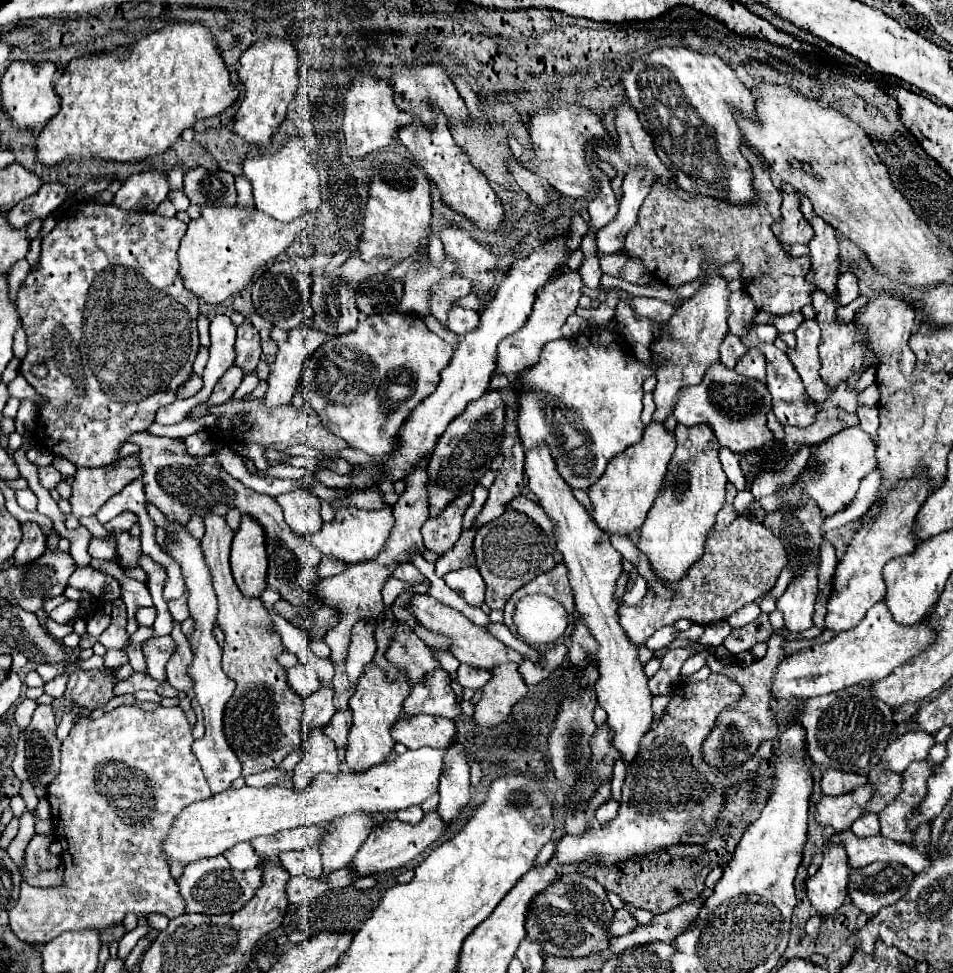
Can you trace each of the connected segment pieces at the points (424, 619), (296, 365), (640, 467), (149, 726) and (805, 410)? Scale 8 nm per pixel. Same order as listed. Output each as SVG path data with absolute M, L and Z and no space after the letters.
M413 594L409 598L409 606L411 614L419 620L419 624L423 624L425 628L433 630L433 632L439 632L439 634L445 634L453 646L451 646L451 654L459 660L459 662L465 662L473 668L481 668L481 670L495 670L497 666L505 664L505 662L515 662L515 664L521 664L525 662L525 656L515 652L513 648L505 646L503 642L499 642L497 638L493 638L483 626L477 626L473 624L471 620L467 620L461 612L453 610L451 606L445 606L441 604L439 600L435 600L433 596L429 594Z
M311 326L293 328L289 332L287 342L279 344L277 358L271 366L269 388L263 398L267 408L279 408L291 404L297 382L301 378L301 364L331 336L321 336L321 332L313 332Z
M653 422L645 428L643 440L639 444L607 464L605 474L587 490L593 504L593 520L601 530L617 536L629 536L633 530L641 528L649 508L655 502L657 492L661 490L667 464L673 456L673 448L675 434L667 432L663 424Z
M119 706L97 720L77 720L61 746L61 770L53 784L47 786L53 834L63 846L63 886L33 888L21 882L19 902L9 910L9 928L19 940L47 944L71 928L107 928L121 924L129 912L137 916L157 912L169 920L185 914L185 900L177 892L177 882L171 878L169 866L161 856L161 840L165 840L165 832L169 832L173 816L177 816L181 808L205 800L211 794L201 764L191 752L191 730L179 706L159 706L153 712L137 706Z
M757 344L767 358L767 386L773 396L773 412L785 426L809 426L817 414L805 396L805 386L785 352L773 344Z

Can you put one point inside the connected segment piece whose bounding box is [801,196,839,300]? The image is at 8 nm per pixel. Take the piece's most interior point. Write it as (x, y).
(824, 270)

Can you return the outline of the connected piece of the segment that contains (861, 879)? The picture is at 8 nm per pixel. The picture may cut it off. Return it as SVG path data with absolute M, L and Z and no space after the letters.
M873 862L865 868L851 870L847 892L861 912L873 916L879 908L895 904L905 896L913 876L915 874L901 864Z

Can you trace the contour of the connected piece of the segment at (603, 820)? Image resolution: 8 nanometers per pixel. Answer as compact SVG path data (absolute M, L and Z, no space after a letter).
M611 798L607 804L603 804L603 806L599 806L597 808L597 814L595 814L595 818L597 818L597 822L599 824L609 824L611 820L615 820L615 816L617 816L617 808L619 808L619 804Z

